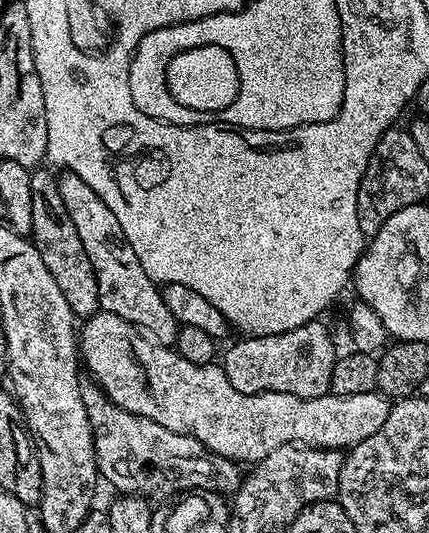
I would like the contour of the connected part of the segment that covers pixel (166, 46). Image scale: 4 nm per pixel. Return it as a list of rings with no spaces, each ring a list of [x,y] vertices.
[[[208,16],[201,20],[190,20],[184,24],[172,24],[169,28],[154,28],[151,32],[144,32],[131,56],[131,65],[127,71],[129,94],[137,110],[154,120],[184,123],[185,116],[175,104],[170,89],[171,64],[179,63],[185,50],[200,49],[209,44],[220,46],[223,40],[219,40],[219,28],[215,28],[215,20],[210,20]]]

